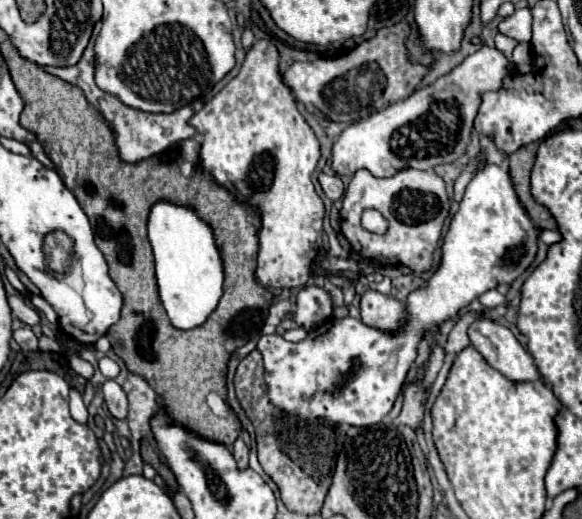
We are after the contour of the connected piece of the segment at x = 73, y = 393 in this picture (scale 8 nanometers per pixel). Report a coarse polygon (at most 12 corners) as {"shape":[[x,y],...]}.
{"shape":[[76,388],[70,390],[70,414],[86,424],[88,410]]}

